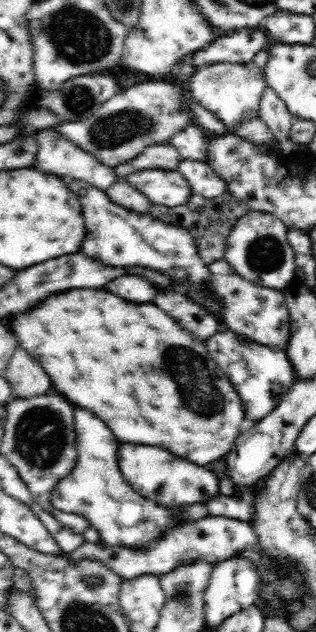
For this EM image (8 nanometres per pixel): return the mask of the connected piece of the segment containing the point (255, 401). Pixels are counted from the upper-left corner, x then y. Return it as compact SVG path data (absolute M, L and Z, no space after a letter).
M222 329L204 344L208 354L221 369L226 371L234 362L242 362L248 369L246 380L234 386L234 389L240 397L244 418L250 420L252 424L258 424L260 420L264 420L282 402L284 394L295 382L294 371L284 349L266 346Z

